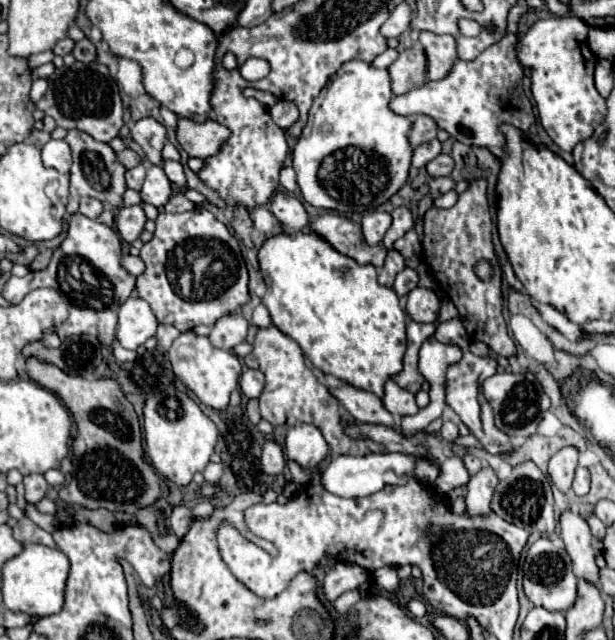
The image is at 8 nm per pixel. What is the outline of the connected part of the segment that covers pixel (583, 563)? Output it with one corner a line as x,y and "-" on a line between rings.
565,512
559,520
559,526
561,526
561,540
565,542
565,550
569,552
571,560
573,560
573,572
577,578
583,578
587,580
589,584
599,584
599,568
595,564
595,552
593,552
593,546
591,546
591,532
589,532
589,526
587,522
579,516
579,514
573,514
573,512

